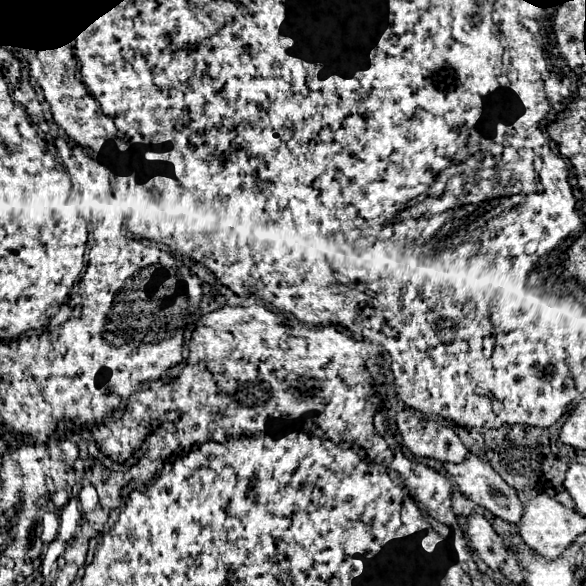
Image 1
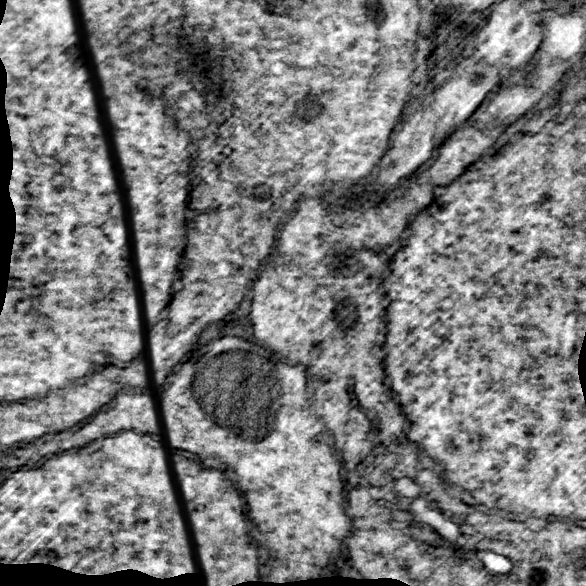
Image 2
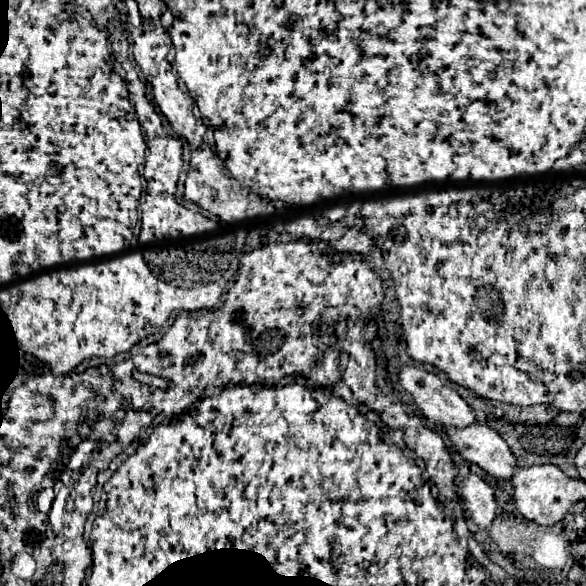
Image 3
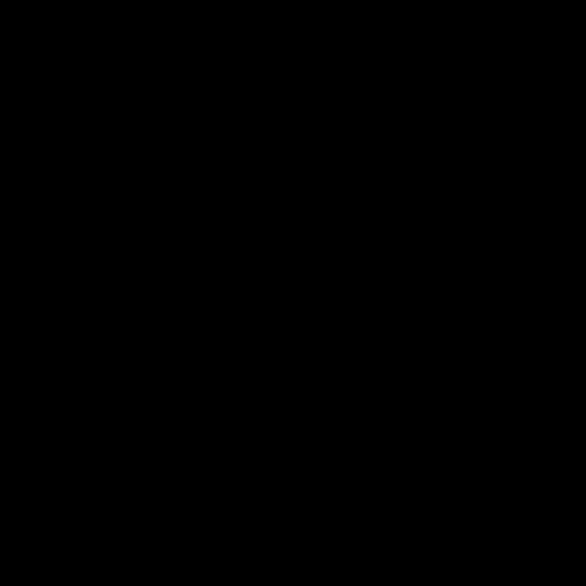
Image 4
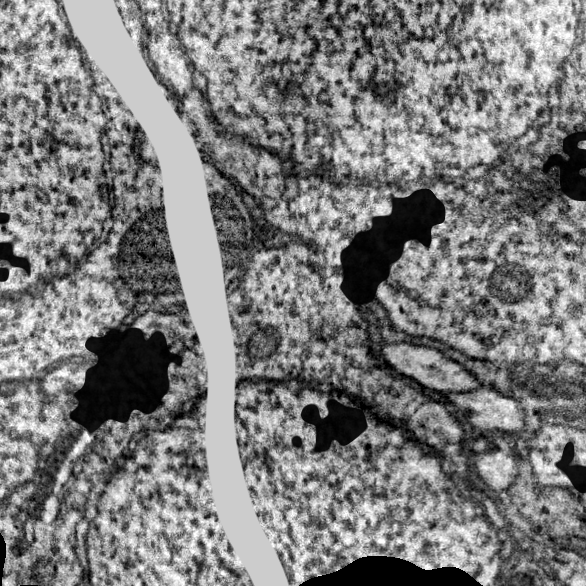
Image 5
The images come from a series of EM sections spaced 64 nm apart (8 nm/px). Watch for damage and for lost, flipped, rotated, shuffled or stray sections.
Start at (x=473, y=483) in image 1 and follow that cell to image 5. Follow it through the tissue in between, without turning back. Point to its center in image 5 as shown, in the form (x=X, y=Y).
(x=490, y=412)

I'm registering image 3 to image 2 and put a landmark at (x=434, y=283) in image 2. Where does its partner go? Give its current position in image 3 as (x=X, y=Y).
(x=304, y=433)

